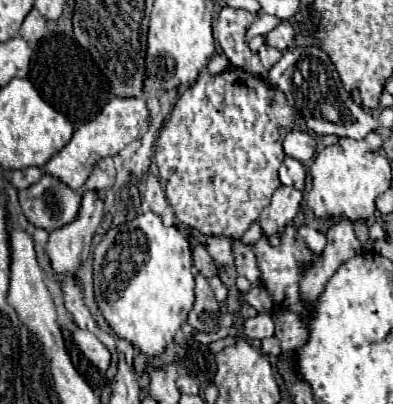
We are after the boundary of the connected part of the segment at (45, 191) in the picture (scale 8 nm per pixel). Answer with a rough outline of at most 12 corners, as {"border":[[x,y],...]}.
{"border":[[44,172],[18,192],[28,222],[76,220],[82,194]]}

